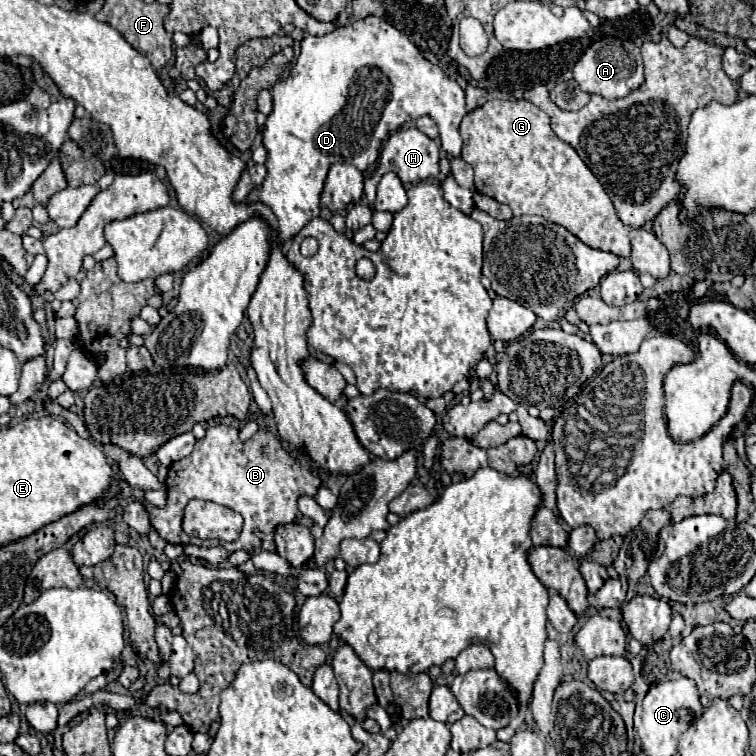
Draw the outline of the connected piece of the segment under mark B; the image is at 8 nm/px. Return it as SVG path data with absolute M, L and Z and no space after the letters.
M208 426L204 440L198 440L192 454L174 462L168 470L166 488L168 502L164 508L156 510L146 500L140 500L148 514L152 526L158 534L170 544L196 544L196 546L216 546L220 540L200 540L192 538L182 530L184 508L190 498L212 500L244 516L244 532L234 542L222 542L228 552L248 550L254 552L260 548L260 534L270 534L278 524L296 522L302 514L296 506L296 500L306 494L314 496L320 486L320 478L312 476L308 468L302 468L288 452L282 450L282 442L270 434L270 430L258 430L252 440L240 442L238 430L232 426Z

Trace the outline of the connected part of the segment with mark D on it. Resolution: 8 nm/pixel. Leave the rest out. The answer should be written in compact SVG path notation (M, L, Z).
M368 16L364 20L338 26L324 36L304 36L298 60L286 80L272 86L274 110L262 130L262 144L268 148L268 176L264 184L250 192L248 202L264 202L278 218L280 242L296 236L304 224L320 214L320 192L326 172L334 162L348 162L360 172L376 164L380 148L388 134L396 132L404 122L418 116L430 116L440 130L440 144L450 156L460 156L462 138L458 126L466 114L464 90L456 80L448 78L438 66L432 66L414 42L382 18Z

